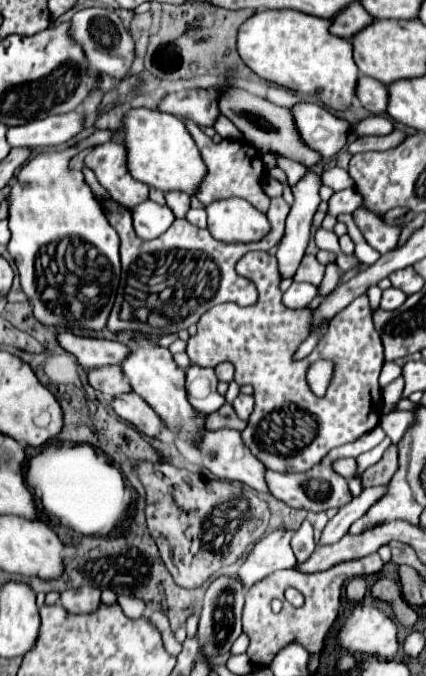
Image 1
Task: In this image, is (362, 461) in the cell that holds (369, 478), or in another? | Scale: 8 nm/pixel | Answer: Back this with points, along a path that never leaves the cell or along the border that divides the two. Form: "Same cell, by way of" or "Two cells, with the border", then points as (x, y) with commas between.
Two cells, with the border (362, 475), (368, 467), (376, 464), (383, 457), (385, 450), (392, 443)

